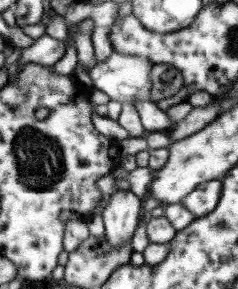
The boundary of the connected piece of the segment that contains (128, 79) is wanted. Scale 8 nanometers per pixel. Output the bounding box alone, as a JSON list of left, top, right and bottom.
[89,51,152,104]

